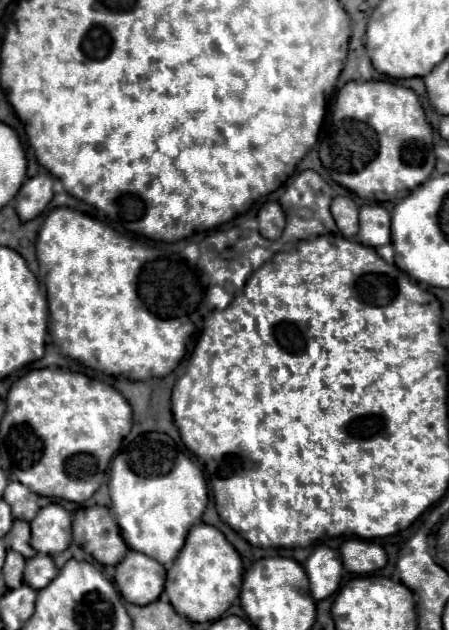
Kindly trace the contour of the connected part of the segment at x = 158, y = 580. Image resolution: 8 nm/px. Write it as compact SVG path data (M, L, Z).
M128 551L116 567L114 581L128 603L148 605L160 597L164 589L164 575L166 569L158 561L138 551Z

